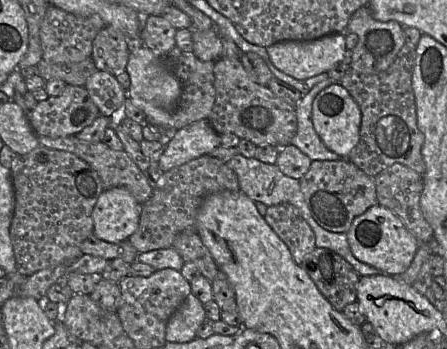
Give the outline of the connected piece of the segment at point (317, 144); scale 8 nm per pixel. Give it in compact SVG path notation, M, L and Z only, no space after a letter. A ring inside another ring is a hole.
M331 78L317 83L296 105L297 131L291 144L306 154L312 161L339 160L340 155L329 150L322 142L312 123L312 105L320 91L337 82Z

